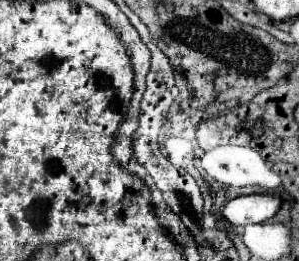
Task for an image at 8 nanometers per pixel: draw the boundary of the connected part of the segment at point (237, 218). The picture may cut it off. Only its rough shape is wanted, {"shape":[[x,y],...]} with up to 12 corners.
{"shape":[[277,195],[231,199],[223,217],[231,225],[265,223],[281,205]]}

